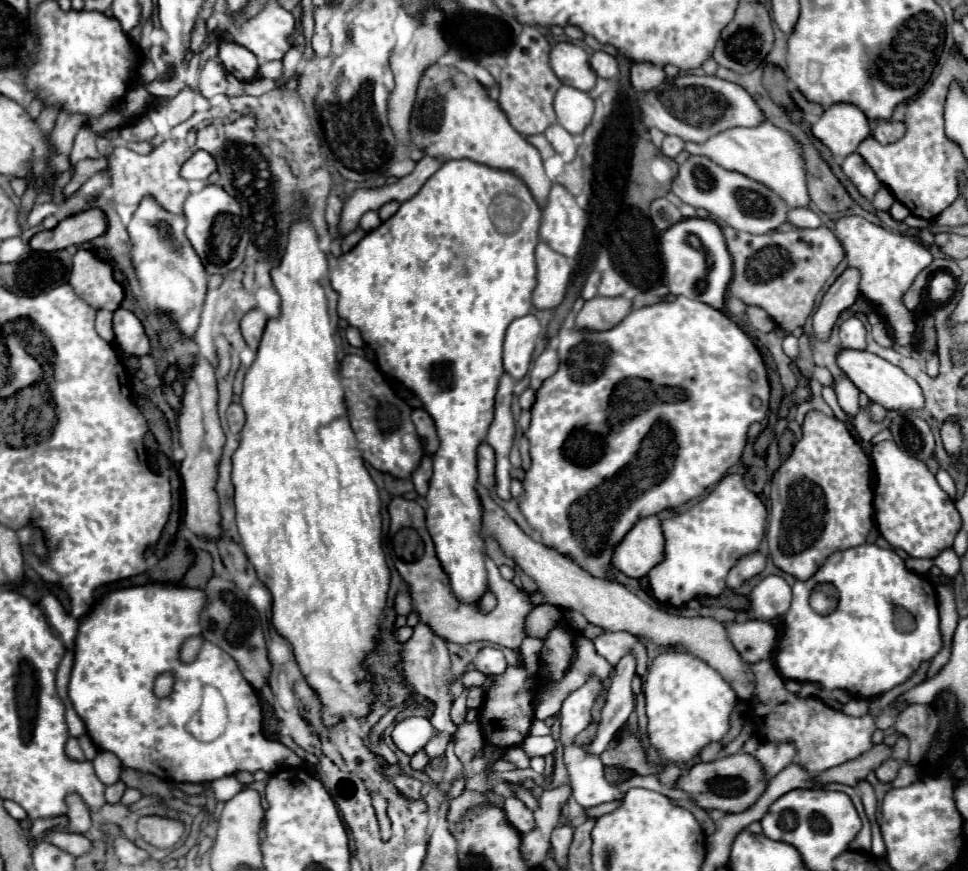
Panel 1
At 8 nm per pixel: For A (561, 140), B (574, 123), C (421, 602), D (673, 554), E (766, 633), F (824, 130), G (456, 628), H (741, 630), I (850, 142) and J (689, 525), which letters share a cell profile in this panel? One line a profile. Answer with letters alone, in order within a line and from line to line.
A
B
C G
D J
E H
F I

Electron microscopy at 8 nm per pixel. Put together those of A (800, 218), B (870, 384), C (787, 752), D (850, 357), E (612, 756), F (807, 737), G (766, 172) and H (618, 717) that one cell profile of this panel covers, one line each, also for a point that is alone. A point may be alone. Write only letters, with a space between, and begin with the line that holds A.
A
B D
C
E
F
G
H

